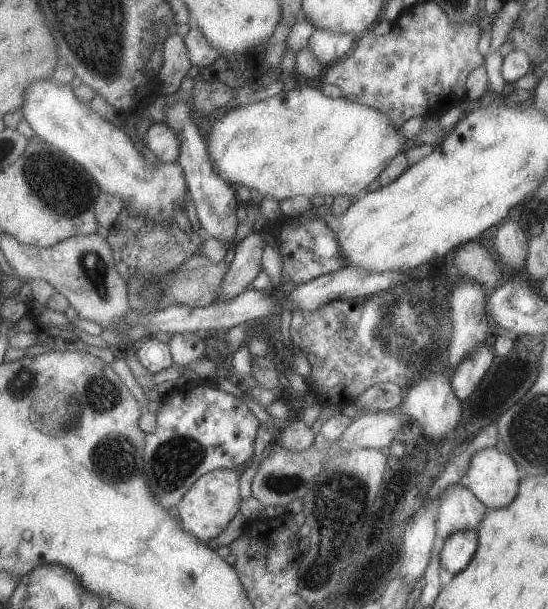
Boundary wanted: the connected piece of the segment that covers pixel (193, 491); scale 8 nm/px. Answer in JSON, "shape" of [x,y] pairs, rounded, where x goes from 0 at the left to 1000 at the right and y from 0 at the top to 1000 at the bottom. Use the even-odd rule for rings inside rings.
{"shape":[[[389,772],[370,778],[321,831],[334,870],[367,892],[396,883],[436,839],[436,785],[434,772]]]}

